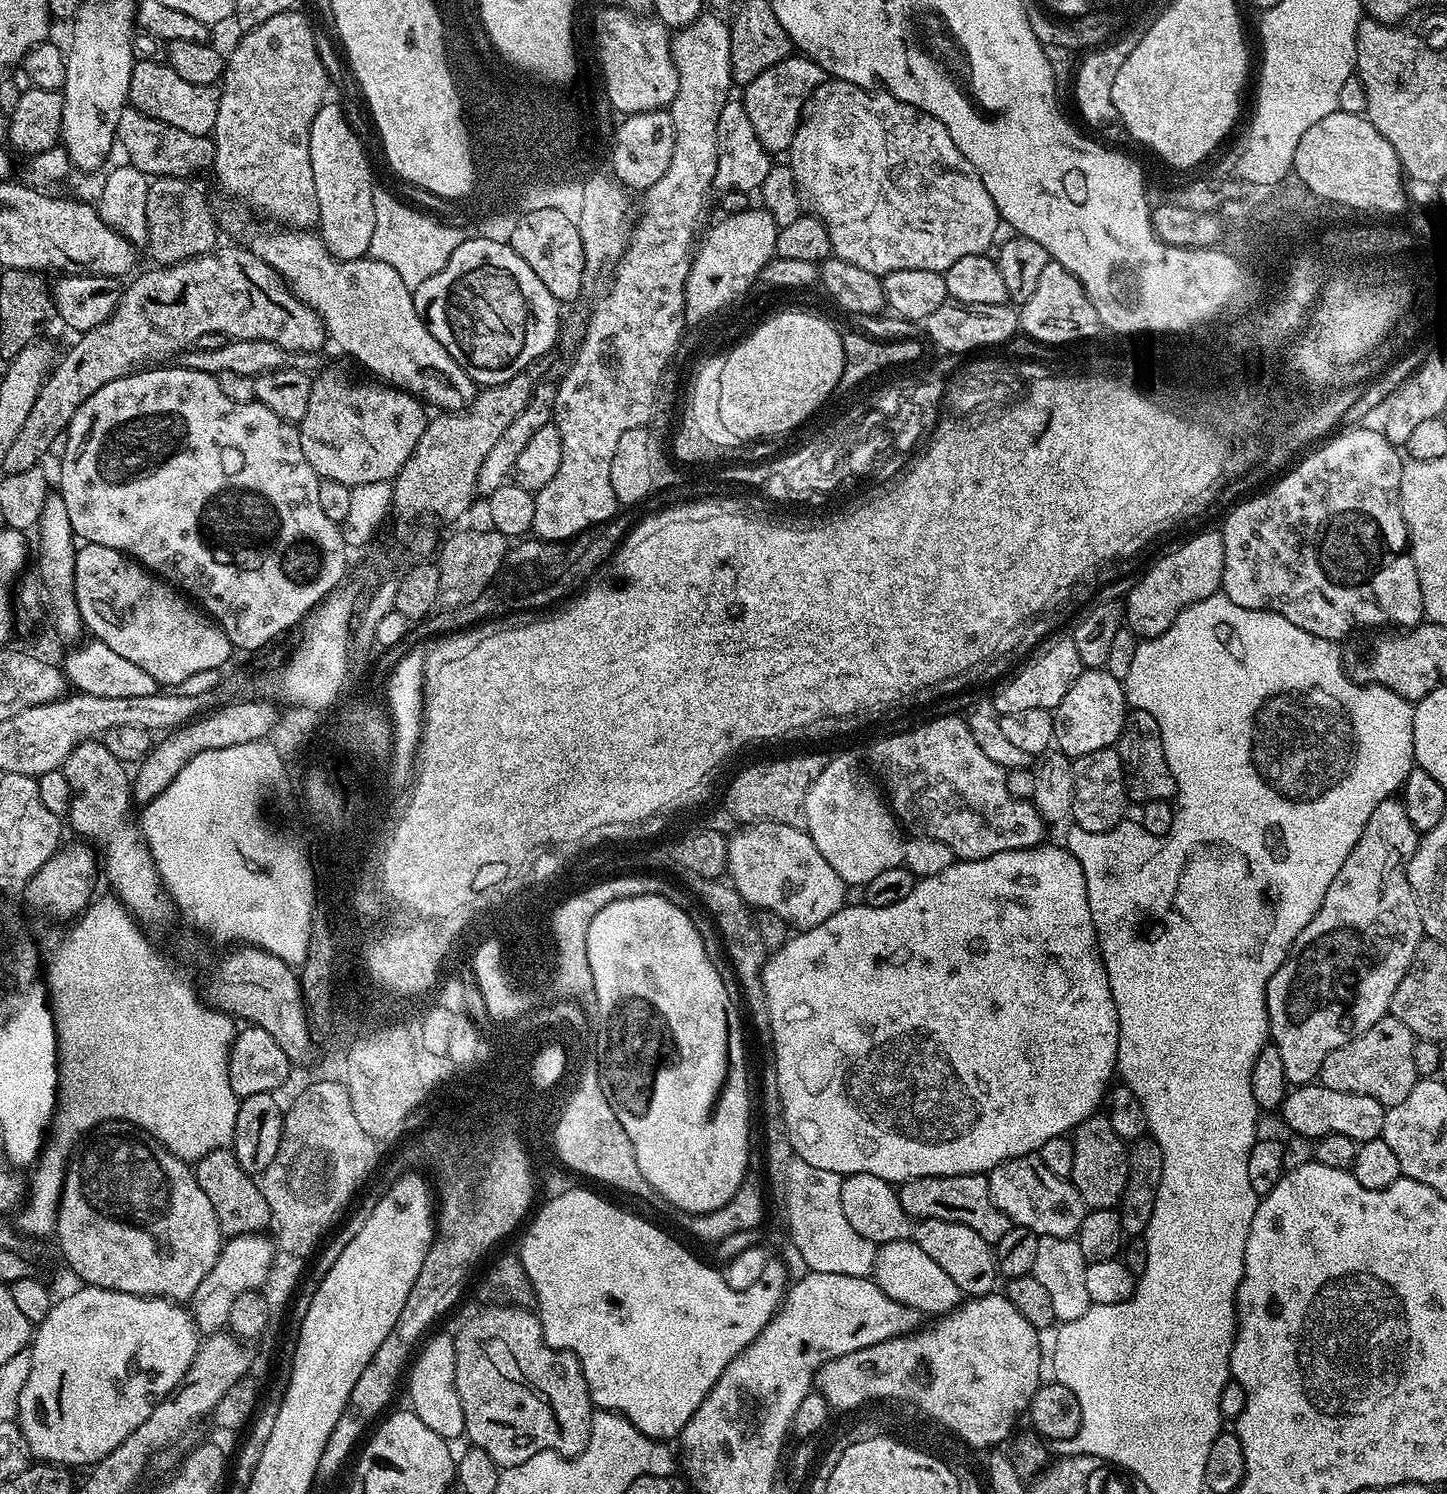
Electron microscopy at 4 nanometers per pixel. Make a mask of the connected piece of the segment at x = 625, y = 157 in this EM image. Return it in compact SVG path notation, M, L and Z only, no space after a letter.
M671 111L643 112L624 116L612 136L612 172L619 183L629 190L647 190L666 174L674 154L674 118Z

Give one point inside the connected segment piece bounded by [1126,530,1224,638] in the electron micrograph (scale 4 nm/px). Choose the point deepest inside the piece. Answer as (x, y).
(1191, 573)

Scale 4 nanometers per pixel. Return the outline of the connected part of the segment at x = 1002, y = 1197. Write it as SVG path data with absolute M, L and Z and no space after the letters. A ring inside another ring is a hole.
M1039 1155L1019 1156L1013 1160L994 1166L987 1173L990 1194L998 1206L1008 1215L1008 1219L1018 1228L1028 1228L1034 1235L1075 1237L1082 1226L1085 1214L1082 1194L1072 1184L1071 1179L1050 1174Z

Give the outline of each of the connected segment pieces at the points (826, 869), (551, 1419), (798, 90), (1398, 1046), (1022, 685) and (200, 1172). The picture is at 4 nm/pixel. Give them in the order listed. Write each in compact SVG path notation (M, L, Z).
M764 824L737 836L732 840L732 872L741 890L755 899L756 910L778 914L789 926L821 924L846 904L844 879L818 854L807 831L795 824L791 828Z
M484 1306L477 1316L472 1316L460 1328L460 1333L455 1333L454 1339L454 1378L456 1379L456 1389L458 1390L458 1402L462 1402L462 1414L464 1415L464 1436L469 1440L471 1447L486 1450L490 1458L501 1469L513 1468L526 1458L534 1458L534 1454L539 1452L559 1452L561 1456L574 1457L582 1454L586 1450L588 1439L592 1433L592 1413L594 1405L588 1393L588 1383L582 1374L582 1366L578 1358L572 1352L551 1348L544 1340L540 1317L535 1311L527 1308L510 1308L507 1306Z
M793 54L770 66L770 70L762 70L758 78L743 85L742 103L750 118L750 126L754 126L754 134L758 134L762 146L769 154L787 153L791 149L802 113L812 93L825 83L825 80L826 73L821 64L814 63L803 54Z
M1391 1014L1382 1017L1370 1030L1358 1038L1346 1042L1338 1050L1330 1050L1320 1064L1319 1083L1330 1090L1342 1090L1354 1094L1366 1094L1374 1098L1385 1109L1398 1106L1410 1090L1414 1090L1418 1075L1414 1066L1414 1046L1417 1042L1412 1031Z
M1071 638L1064 640L1056 640L1037 660L1032 660L1017 676L1009 675L1004 685L996 692L996 697L993 698L992 704L995 715L997 717L1005 716L1006 714L1018 714L1021 710L1034 710L1035 708L1046 708L1055 710L1060 703L1066 698L1066 694L1072 691L1074 682L1082 675L1082 665L1078 658L1078 649L1074 646Z
M231 1147L210 1150L210 1154L195 1161L194 1171L198 1186L202 1186L206 1198L210 1198L210 1206L214 1206L218 1226L225 1237L245 1236L251 1232L260 1234L265 1231L264 1227L272 1224L272 1211L266 1206L259 1183L240 1169Z

